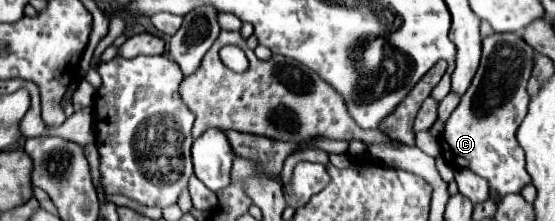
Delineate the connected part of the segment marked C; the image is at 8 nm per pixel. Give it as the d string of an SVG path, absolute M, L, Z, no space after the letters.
M494 32L482 38L482 62L472 80L472 86L462 96L460 104L448 118L442 134L442 156L454 168L468 168L490 184L490 198L520 192L530 184L526 160L516 140L516 130L528 114L530 96L526 84L534 68L534 48L520 34Z

